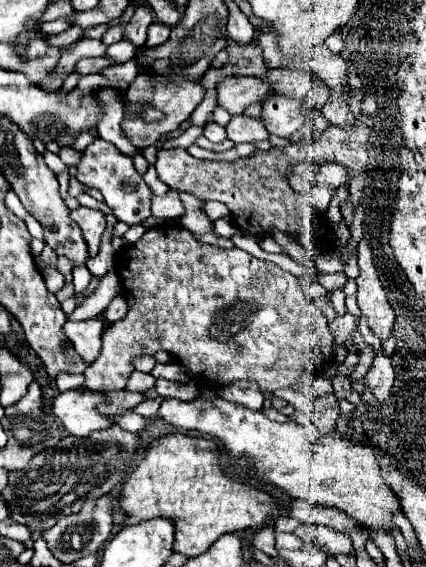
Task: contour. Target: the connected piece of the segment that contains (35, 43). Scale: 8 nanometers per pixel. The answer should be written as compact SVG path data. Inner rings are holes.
M31 38L31 40L29 40L29 46L27 46L27 50L25 50L25 56L27 56L29 60L31 60L31 58L37 58L37 56L43 56L47 48L49 48L49 44L47 44L45 38Z

